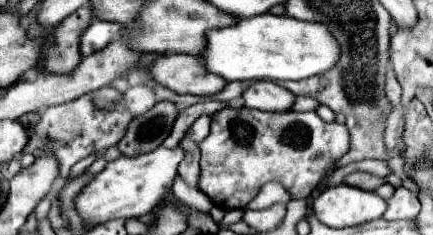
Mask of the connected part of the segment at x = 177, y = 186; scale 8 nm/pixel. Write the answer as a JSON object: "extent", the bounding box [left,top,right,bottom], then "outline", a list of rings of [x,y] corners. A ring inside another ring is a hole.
{"extent":[172,175,214,212],"outline":[[[179,175],[172,185],[172,192],[181,202],[202,212],[210,212],[214,207],[210,198],[200,190],[190,187]]]}

